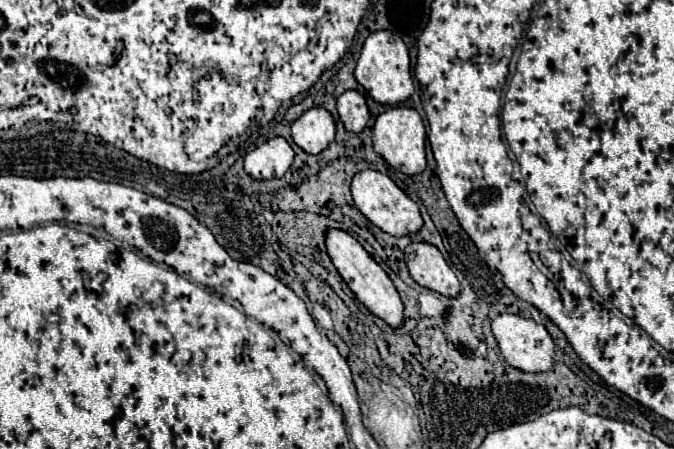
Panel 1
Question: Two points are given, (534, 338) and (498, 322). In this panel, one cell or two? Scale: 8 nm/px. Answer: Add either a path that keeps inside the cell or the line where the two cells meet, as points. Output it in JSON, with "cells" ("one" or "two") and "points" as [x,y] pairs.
{"cells":"one","points":[[517,329]]}

